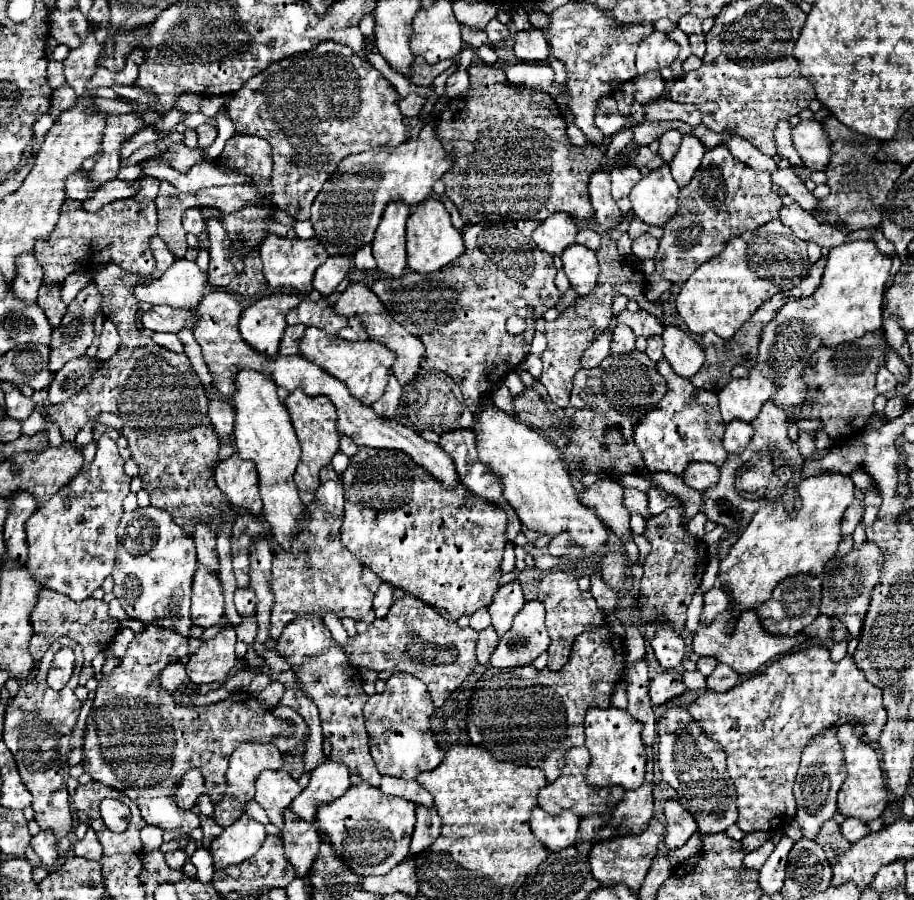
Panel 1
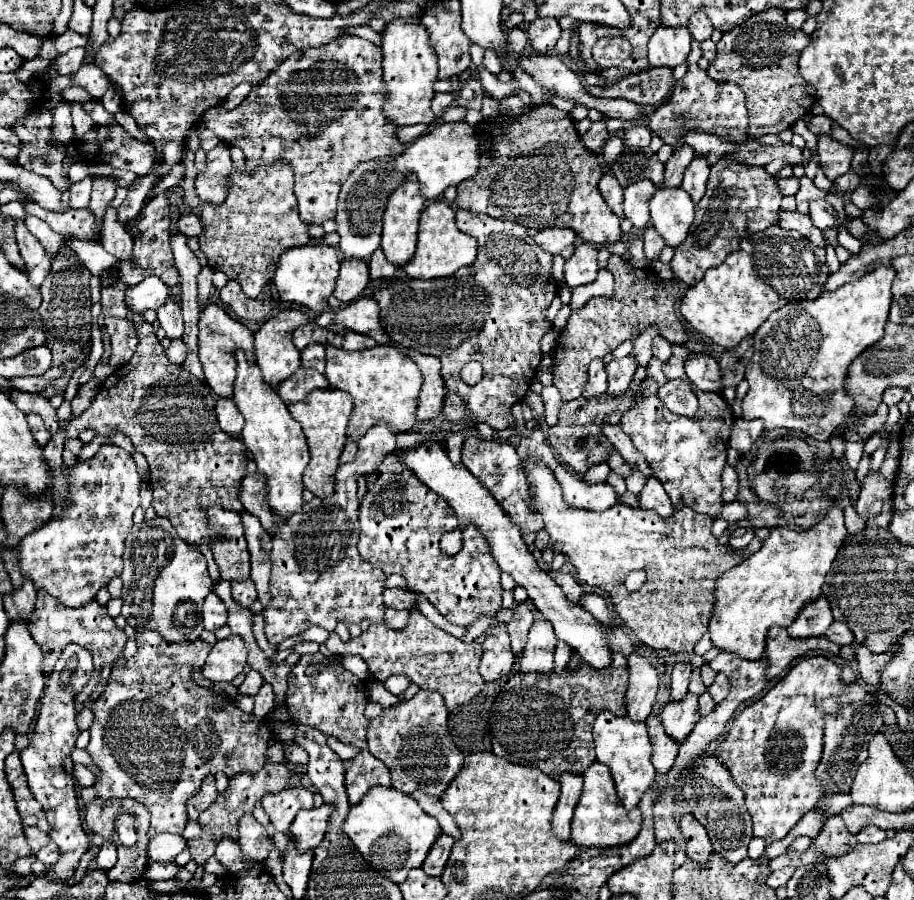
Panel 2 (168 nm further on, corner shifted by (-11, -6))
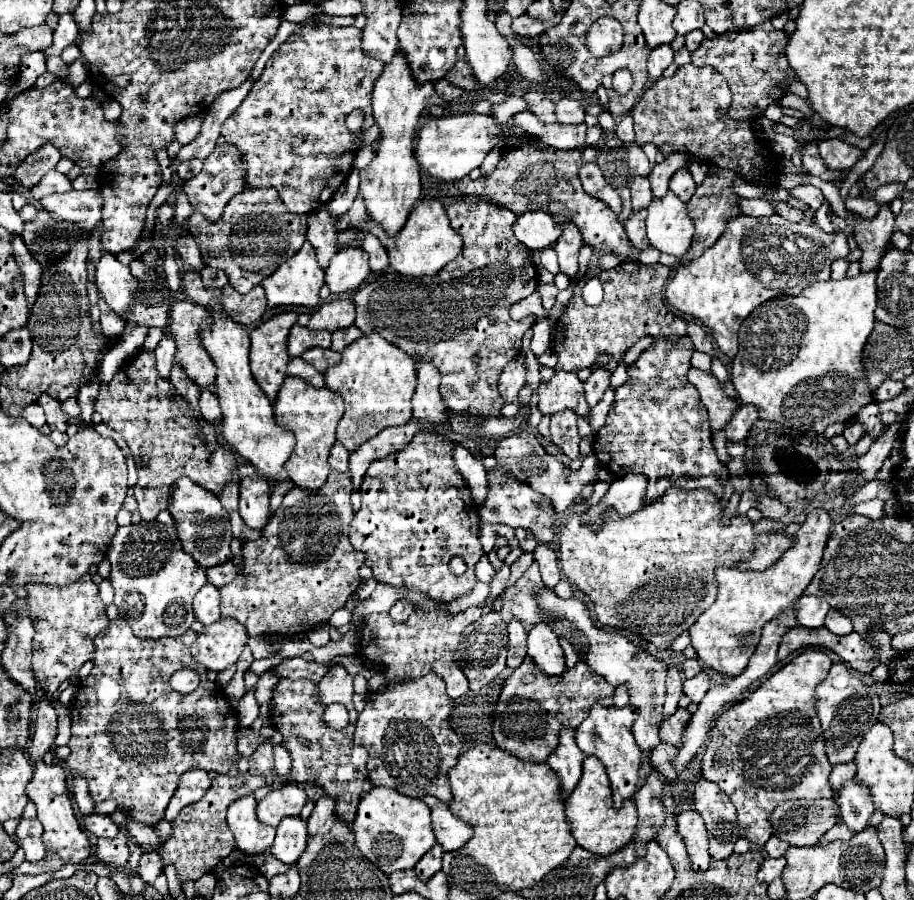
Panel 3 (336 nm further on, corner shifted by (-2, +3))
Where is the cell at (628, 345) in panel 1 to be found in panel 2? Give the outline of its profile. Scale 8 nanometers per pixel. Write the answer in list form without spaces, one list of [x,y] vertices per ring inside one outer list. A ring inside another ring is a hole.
[[[627,355],[627,357],[613,359],[611,363],[607,363],[607,375],[609,375],[607,393],[617,395],[617,393],[627,391],[627,387],[633,381],[635,371],[637,371],[637,359],[635,359],[635,355]]]

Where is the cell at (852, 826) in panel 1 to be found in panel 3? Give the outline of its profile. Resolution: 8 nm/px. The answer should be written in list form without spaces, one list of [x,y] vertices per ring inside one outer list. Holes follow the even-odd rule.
[[[848,780],[840,788],[838,802],[842,812],[842,822],[850,826],[852,832],[856,834],[862,832],[868,826],[868,818],[874,812],[874,804],[866,786],[862,786],[862,782],[858,780]]]

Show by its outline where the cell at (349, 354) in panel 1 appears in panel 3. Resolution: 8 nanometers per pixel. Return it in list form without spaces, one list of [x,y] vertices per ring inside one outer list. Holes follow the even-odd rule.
[[[366,334],[360,340],[356,340],[352,346],[348,346],[342,352],[342,360],[340,364],[336,364],[334,368],[330,368],[326,374],[326,388],[338,392],[344,402],[346,402],[346,412],[342,416],[342,420],[338,422],[338,442],[352,454],[358,446],[362,446],[366,440],[370,440],[372,436],[376,436],[378,432],[382,432],[384,428],[390,426],[400,426],[400,424],[408,424],[412,418],[412,394],[416,388],[416,362],[402,352],[400,348],[396,348],[394,344],[386,342],[380,334]]]

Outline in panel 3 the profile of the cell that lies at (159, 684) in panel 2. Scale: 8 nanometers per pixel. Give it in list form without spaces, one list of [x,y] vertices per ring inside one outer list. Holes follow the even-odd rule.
[[[122,618],[112,620],[110,626],[108,626],[102,634],[98,634],[98,638],[94,640],[94,648],[96,648],[94,660],[92,660],[92,662],[94,662],[94,668],[92,668],[90,676],[86,676],[84,680],[80,680],[76,698],[74,698],[72,706],[70,706],[72,738],[70,738],[70,742],[68,742],[70,756],[66,758],[66,764],[68,764],[70,772],[72,772],[74,776],[86,778],[86,782],[88,782],[88,792],[90,792],[90,798],[92,798],[94,802],[108,800],[108,798],[110,798],[110,800],[116,800],[116,802],[118,802],[118,808],[120,808],[126,816],[130,816],[130,818],[134,818],[134,820],[138,820],[138,822],[142,822],[142,824],[148,824],[148,826],[156,826],[156,824],[164,818],[164,810],[166,810],[166,806],[168,806],[168,802],[170,802],[170,798],[172,798],[172,794],[174,794],[174,790],[176,790],[176,786],[178,786],[180,774],[182,774],[184,770],[188,770],[188,768],[200,768],[202,770],[208,770],[208,772],[216,772],[216,774],[228,774],[228,770],[230,770],[230,766],[232,766],[232,758],[238,758],[236,736],[234,736],[234,734],[236,734],[236,728],[238,728],[236,710],[234,710],[234,708],[230,706],[230,702],[224,698],[222,688],[220,688],[216,682],[210,682],[210,680],[206,678],[206,668],[200,670],[200,672],[202,672],[202,682],[200,682],[198,690],[194,690],[192,694],[178,694],[178,692],[174,692],[174,690],[170,688],[170,682],[168,682],[170,676],[172,676],[178,668],[182,668],[184,664],[188,664],[188,660],[190,660],[192,666],[196,668],[196,662],[194,662],[192,656],[190,656],[190,646],[194,644],[196,638],[198,638],[198,634],[196,634],[194,630],[188,630],[186,634],[182,634],[182,636],[178,636],[178,638],[140,640],[140,638],[136,638],[136,636],[132,634],[130,626],[128,626]]]

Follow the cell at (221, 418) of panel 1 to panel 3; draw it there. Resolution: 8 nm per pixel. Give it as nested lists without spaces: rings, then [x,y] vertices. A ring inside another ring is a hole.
[[[202,390],[202,394],[200,394],[200,410],[202,410],[204,420],[210,422],[210,424],[220,422],[220,418],[222,418],[218,398],[210,390]]]

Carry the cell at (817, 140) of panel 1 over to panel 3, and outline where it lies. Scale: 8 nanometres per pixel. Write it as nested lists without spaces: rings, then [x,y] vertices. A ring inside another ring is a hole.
[[[840,138],[818,142],[818,150],[824,164],[832,170],[850,170],[860,158],[864,158],[864,152],[860,148],[850,146]]]

